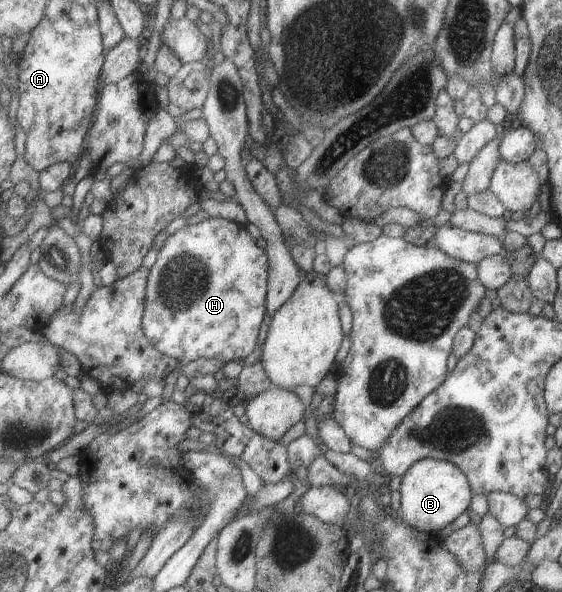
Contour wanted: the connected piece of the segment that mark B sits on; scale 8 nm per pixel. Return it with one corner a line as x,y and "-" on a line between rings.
422,458
416,460
401,475
400,503
396,514
409,527
429,535
448,525
463,511
469,511
472,495
466,476
446,460

